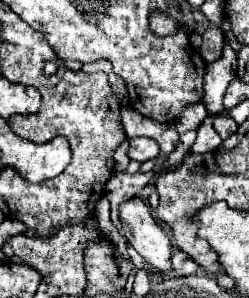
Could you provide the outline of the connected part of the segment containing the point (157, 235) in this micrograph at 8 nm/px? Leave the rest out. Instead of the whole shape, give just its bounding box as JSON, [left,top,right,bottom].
[119,197,171,269]

